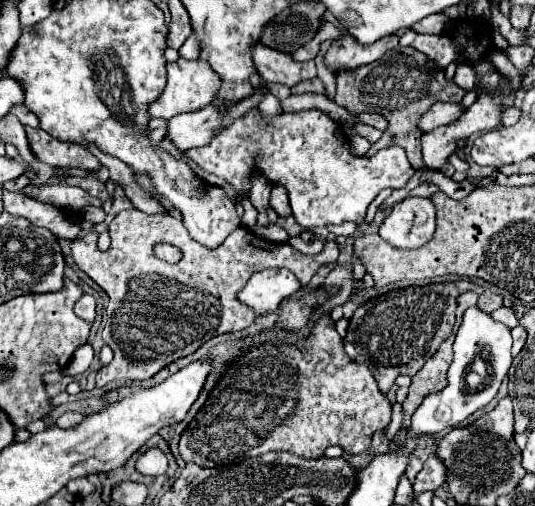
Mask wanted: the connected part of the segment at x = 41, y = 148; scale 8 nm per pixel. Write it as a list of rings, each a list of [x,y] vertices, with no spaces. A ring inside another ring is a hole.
[[[25,128],[25,130],[31,150],[41,162],[47,162],[55,168],[81,168],[87,172],[97,172],[101,168],[101,162],[87,148],[59,142],[41,128]]]

